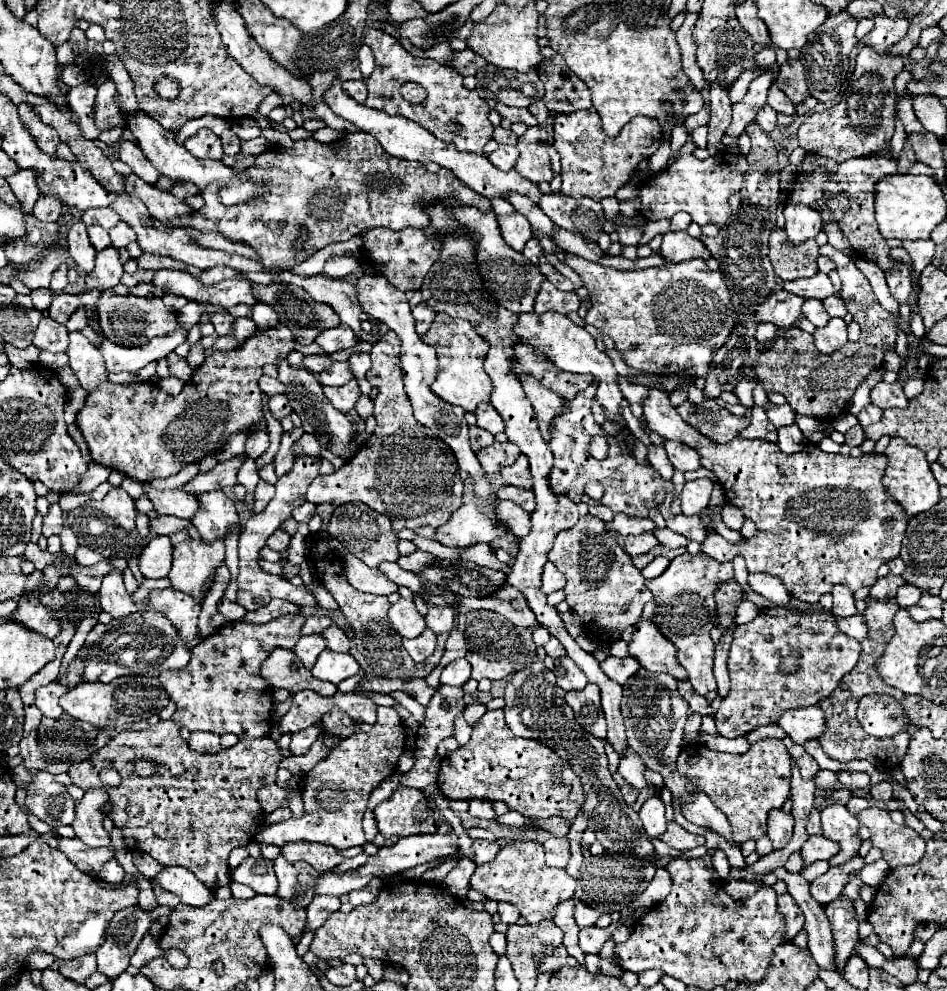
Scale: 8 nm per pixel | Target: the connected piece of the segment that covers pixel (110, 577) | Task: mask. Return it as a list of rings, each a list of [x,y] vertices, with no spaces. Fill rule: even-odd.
[[[113,570],[111,574],[107,574],[103,578],[101,590],[99,590],[99,600],[101,600],[101,608],[105,612],[111,614],[111,618],[125,618],[133,612],[139,612],[139,608],[131,602],[129,592],[123,586],[123,576],[121,572]]]

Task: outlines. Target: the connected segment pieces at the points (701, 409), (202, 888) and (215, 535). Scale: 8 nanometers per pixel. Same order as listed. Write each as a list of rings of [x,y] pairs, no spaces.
[[[705,400],[703,406],[683,402],[677,412],[687,424],[719,444],[733,440],[743,428],[749,426],[749,418],[733,416],[731,412],[723,410],[715,400]]]
[[[165,866],[163,872],[155,876],[155,880],[167,892],[177,894],[183,904],[201,908],[211,900],[215,900],[213,890],[207,888],[201,880],[197,880],[191,872],[187,872],[187,868],[181,868],[181,866]]]
[[[203,492],[195,496],[199,500],[199,510],[193,516],[193,526],[199,530],[201,538],[207,542],[225,538],[229,526],[239,522],[233,500],[223,492]]]

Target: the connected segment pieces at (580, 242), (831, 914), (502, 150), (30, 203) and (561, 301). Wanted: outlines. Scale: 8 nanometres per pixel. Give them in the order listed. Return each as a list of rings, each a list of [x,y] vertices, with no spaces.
[[[557,228],[553,234],[555,234],[555,236],[553,236],[553,242],[555,242],[561,250],[565,250],[565,252],[569,252],[569,254],[575,254],[575,256],[579,256],[579,258],[587,258],[587,260],[591,260],[591,262],[599,262],[599,258],[605,254],[605,252],[597,246],[597,242],[589,242],[589,240],[585,240],[585,238],[581,238],[581,236],[575,236],[575,234],[569,232],[569,230]]]
[[[839,896],[831,904],[827,904],[825,916],[831,922],[831,930],[835,938],[835,966],[837,966],[837,972],[841,974],[847,960],[853,954],[855,944],[859,942],[857,920],[855,920],[855,910],[851,900]]]
[[[501,144],[501,146],[499,146],[493,154],[489,154],[487,158],[489,158],[491,164],[495,164],[499,170],[509,172],[509,170],[513,170],[513,166],[515,166],[515,162],[517,162],[517,158],[519,158],[519,150],[517,150],[515,146],[505,146],[505,144]]]
[[[27,170],[27,172],[15,172],[11,176],[7,176],[7,182],[13,190],[13,194],[17,196],[17,200],[21,202],[23,210],[31,214],[37,198],[39,198],[39,188],[35,188],[35,172]]]
[[[543,280],[539,294],[535,298],[535,312],[559,312],[559,314],[569,314],[577,312],[579,308],[579,298],[575,304],[575,294],[561,294],[549,280]]]

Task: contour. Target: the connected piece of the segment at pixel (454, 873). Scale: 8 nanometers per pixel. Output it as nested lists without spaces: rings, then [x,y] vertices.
[[[461,858],[457,862],[457,866],[445,876],[443,880],[443,886],[447,888],[447,892],[451,896],[457,896],[459,900],[463,900],[467,896],[467,890],[469,890],[469,878],[475,870],[475,862],[469,860],[469,858]]]

